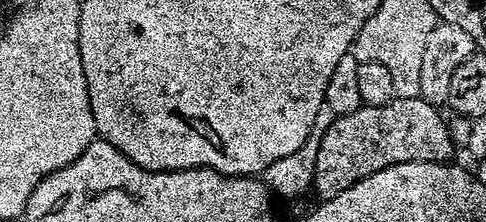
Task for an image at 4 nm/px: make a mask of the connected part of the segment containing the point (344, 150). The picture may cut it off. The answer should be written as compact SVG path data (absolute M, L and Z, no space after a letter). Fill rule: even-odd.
M391 99L388 105L370 105L364 103L357 111L340 113L335 122L323 133L319 146L315 149L315 166L309 172L309 185L315 189L319 201L329 201L346 189L353 189L358 181L381 171L385 167L393 167L397 163L413 163L414 161L450 162L455 153L456 142L453 135L438 117L436 106L427 104L422 99Z

